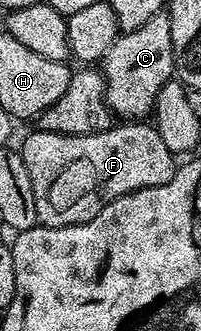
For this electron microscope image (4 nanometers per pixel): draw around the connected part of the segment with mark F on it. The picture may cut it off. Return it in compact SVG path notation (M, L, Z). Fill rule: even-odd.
M129 121L126 127L114 125L108 131L94 135L64 135L33 129L19 144L23 165L31 177L31 189L35 189L35 213L37 222L43 227L66 227L91 221L95 213L102 211L111 201L132 191L155 185L167 185L175 170L175 157L163 145L156 126L145 121Z

